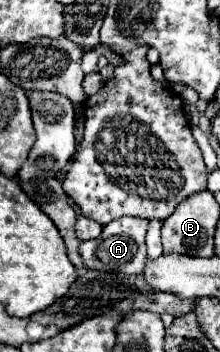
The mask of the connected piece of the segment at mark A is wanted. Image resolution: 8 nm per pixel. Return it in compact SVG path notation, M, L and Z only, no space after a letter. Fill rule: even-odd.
M116 218L102 228L102 234L94 240L86 240L80 244L80 254L84 260L84 268L90 270L114 270L120 274L140 274L146 262L146 236L148 220L144 218Z

